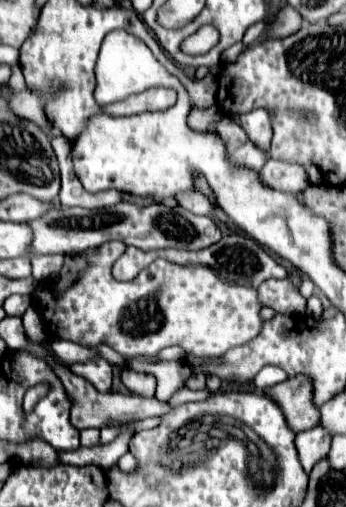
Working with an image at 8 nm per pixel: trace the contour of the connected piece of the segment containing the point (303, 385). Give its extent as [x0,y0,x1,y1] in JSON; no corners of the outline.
[266,375,320,433]

